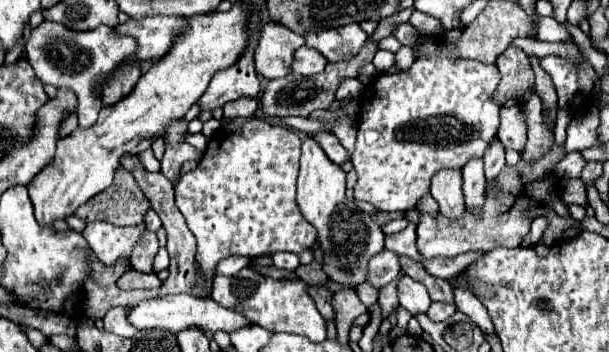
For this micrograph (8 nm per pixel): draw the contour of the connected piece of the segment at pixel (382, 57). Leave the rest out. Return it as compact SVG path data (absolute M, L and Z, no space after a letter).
M379 50L377 56L373 58L373 64L375 64L375 68L377 68L379 72L385 72L385 70L389 70L389 68L395 64L395 54L385 52L385 50Z

